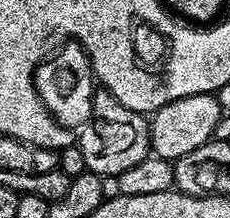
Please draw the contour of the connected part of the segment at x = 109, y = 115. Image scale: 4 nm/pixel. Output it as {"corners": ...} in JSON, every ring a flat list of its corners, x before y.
{"corners":[[113,98,95,99,94,114,82,125,76,136,78,149,84,154,84,162,86,163,86,171,95,172,100,177,103,176,119,176,124,170,136,166,136,162,144,162,144,158,151,155,150,142,150,123,145,115,141,112,133,112,128,110,117,100]]}

